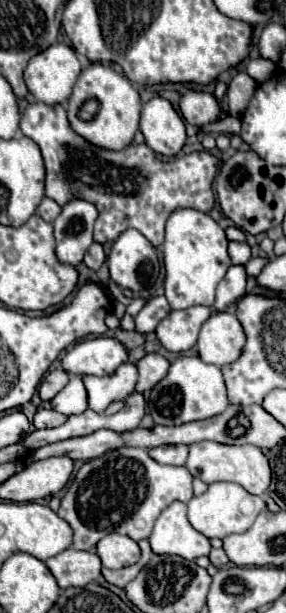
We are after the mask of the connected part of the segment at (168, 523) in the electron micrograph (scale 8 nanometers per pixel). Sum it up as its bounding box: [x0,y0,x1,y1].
[148,501,212,561]

